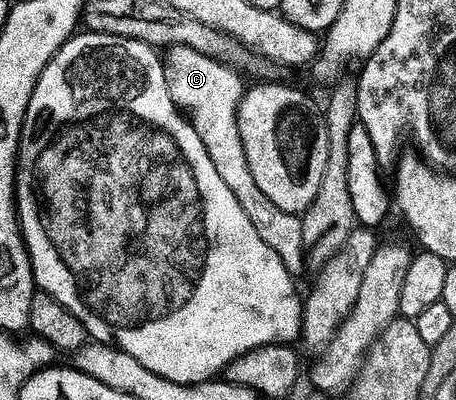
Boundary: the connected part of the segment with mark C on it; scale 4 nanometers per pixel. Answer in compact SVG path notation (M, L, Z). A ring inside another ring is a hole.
M188 47L170 48L163 59L163 68L167 88L176 107L194 125L194 131L201 137L217 173L237 197L253 229L261 237L261 241L265 241L265 245L269 245L273 253L281 257L291 276L299 277L305 271L300 216L277 209L277 205L273 205L273 201L269 201L269 197L265 197L265 193L257 189L257 181L253 181L253 173L249 173L238 120L239 101L245 94L244 76L235 68L219 63L213 57L205 57L205 53L197 53L197 49Z

